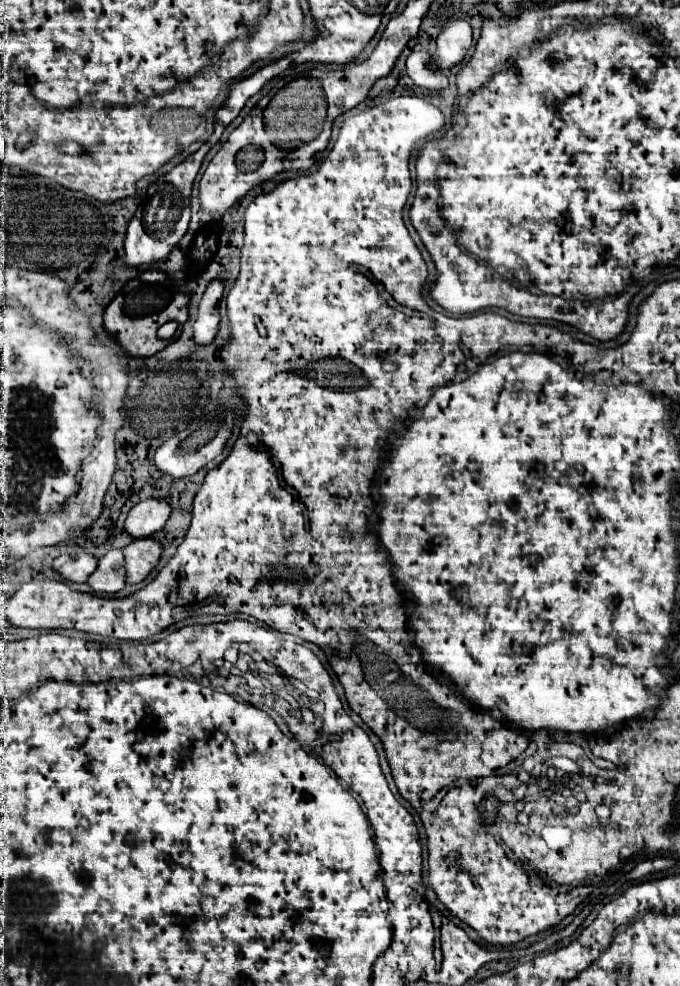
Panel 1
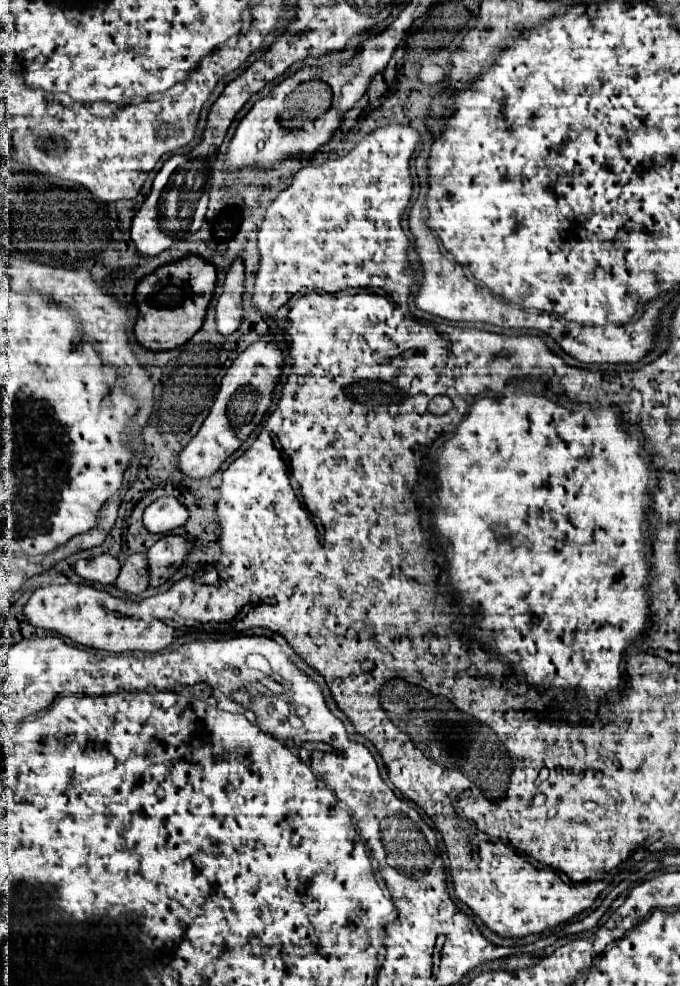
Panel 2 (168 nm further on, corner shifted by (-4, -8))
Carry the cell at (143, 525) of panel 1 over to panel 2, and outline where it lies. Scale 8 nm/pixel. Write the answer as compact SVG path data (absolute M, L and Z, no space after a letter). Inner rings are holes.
M161 496L143 514L143 524L153 534L163 534L183 526L189 518L187 508L175 496Z

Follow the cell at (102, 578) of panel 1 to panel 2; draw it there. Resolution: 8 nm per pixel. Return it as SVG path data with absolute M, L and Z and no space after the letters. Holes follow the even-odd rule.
M133 554L125 560L115 586L127 594L139 594L149 588L149 562L145 554Z

